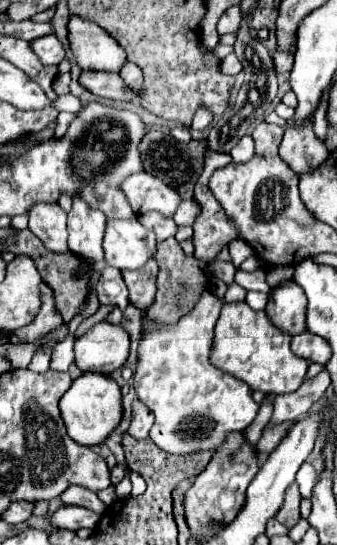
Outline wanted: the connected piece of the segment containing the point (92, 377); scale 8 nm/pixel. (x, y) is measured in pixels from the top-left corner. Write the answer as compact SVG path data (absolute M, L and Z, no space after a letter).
M82 373L78 379L72 381L72 387L60 399L60 413L62 421L68 429L68 435L80 445L100 445L112 433L112 429L120 423L122 405L120 405L120 387L118 383L102 373Z

